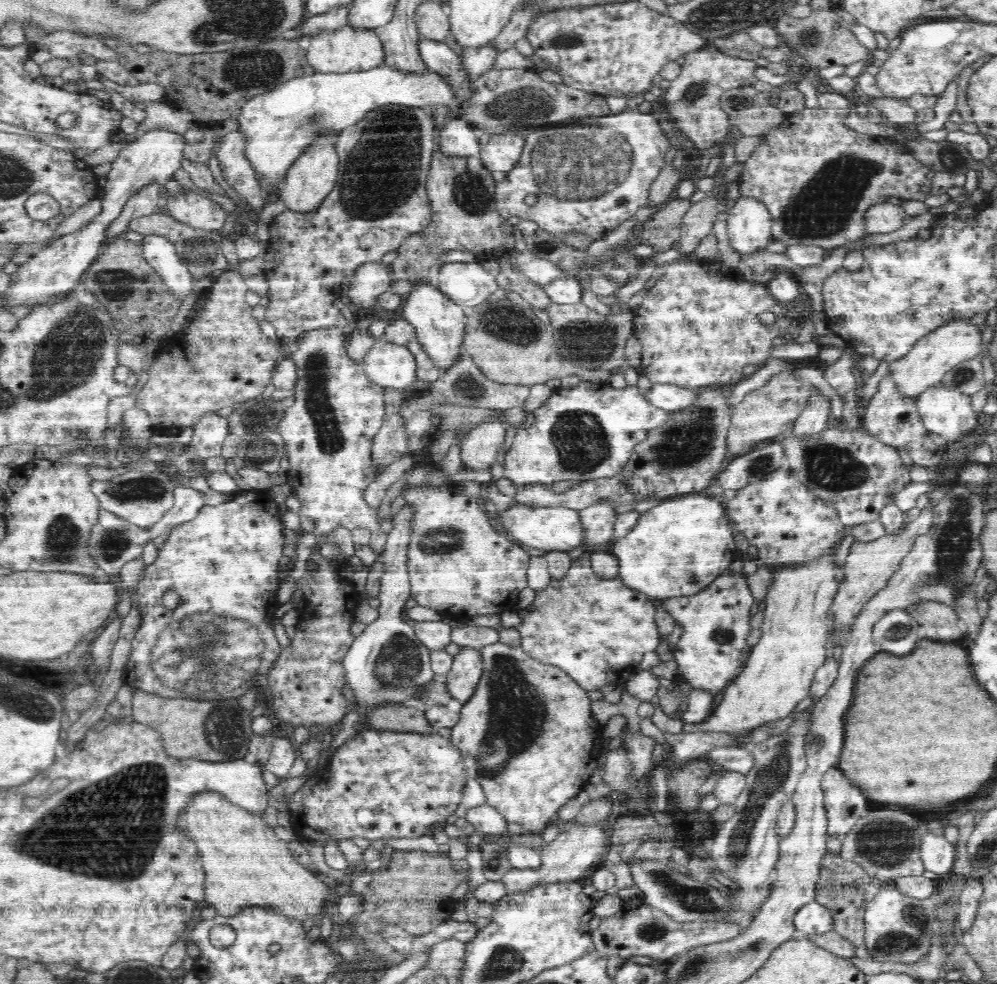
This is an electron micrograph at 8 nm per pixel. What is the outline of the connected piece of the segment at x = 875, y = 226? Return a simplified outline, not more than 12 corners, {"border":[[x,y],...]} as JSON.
{"border":[[878,203],[865,212],[867,234],[904,226],[902,205]]}

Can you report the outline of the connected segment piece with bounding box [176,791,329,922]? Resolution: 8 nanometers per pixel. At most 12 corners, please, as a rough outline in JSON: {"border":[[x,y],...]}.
{"border":[[197,792],[176,828],[200,850],[205,905],[318,920],[329,881],[264,820]]}

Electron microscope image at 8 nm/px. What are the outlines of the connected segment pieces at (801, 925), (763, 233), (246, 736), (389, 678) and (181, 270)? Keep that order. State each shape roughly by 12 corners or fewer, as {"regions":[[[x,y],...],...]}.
{"regions":[[[816,900],[800,908],[793,921],[800,935],[833,930],[833,915]],[[740,195],[727,213],[729,246],[740,256],[774,240],[772,215]],[[137,690],[130,721],[174,758],[244,759],[255,735],[237,698]],[[411,506],[393,518],[379,617],[342,658],[355,703],[411,704],[437,676],[406,623]],[[146,235],[147,263],[180,300],[193,278],[172,243]]]}

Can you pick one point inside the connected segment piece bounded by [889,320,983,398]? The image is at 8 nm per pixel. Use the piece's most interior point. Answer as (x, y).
(958, 341)

